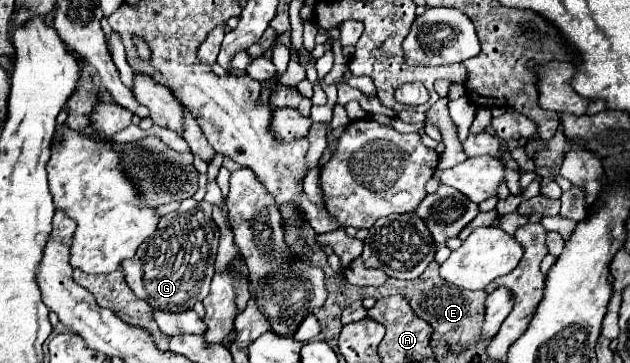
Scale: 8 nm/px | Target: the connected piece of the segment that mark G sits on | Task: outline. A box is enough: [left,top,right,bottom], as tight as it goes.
[121,199,219,311]

